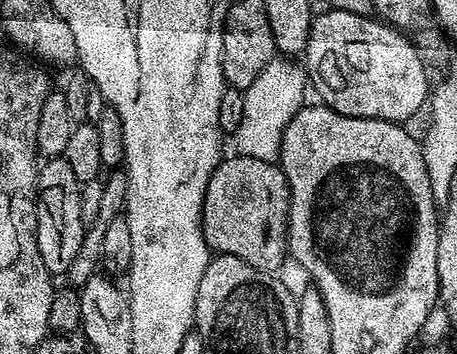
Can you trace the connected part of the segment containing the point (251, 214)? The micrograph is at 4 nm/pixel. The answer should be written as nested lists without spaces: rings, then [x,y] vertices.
[[[240,153],[222,158],[205,190],[203,226],[210,252],[239,257],[255,269],[277,273],[289,250],[289,182],[280,166]]]

